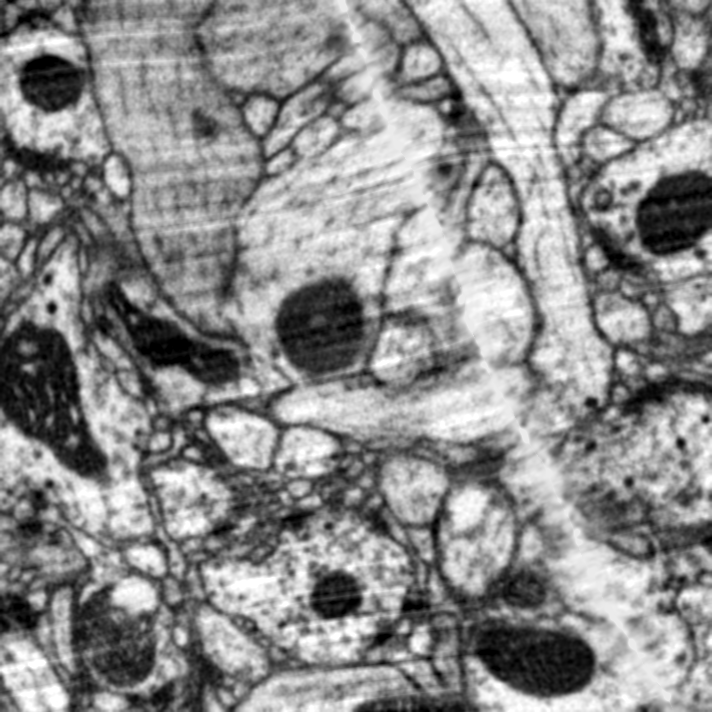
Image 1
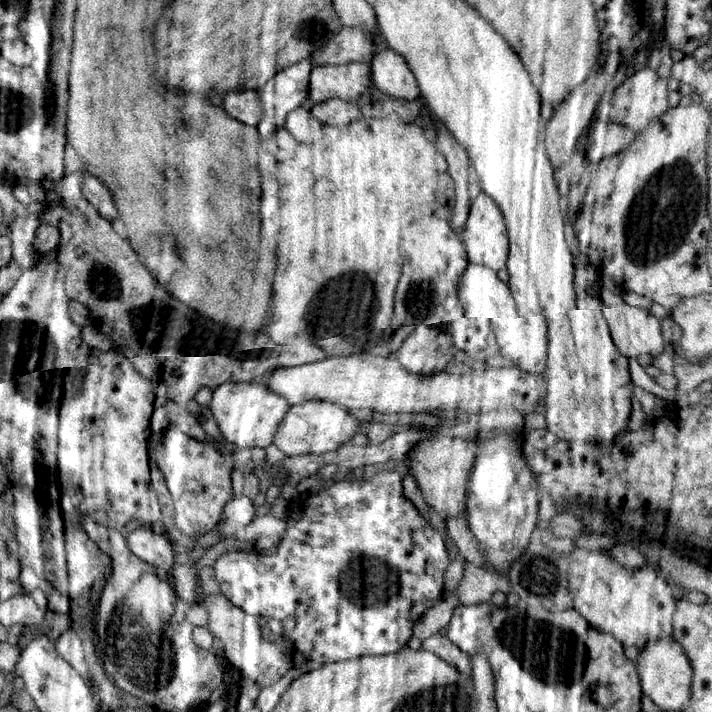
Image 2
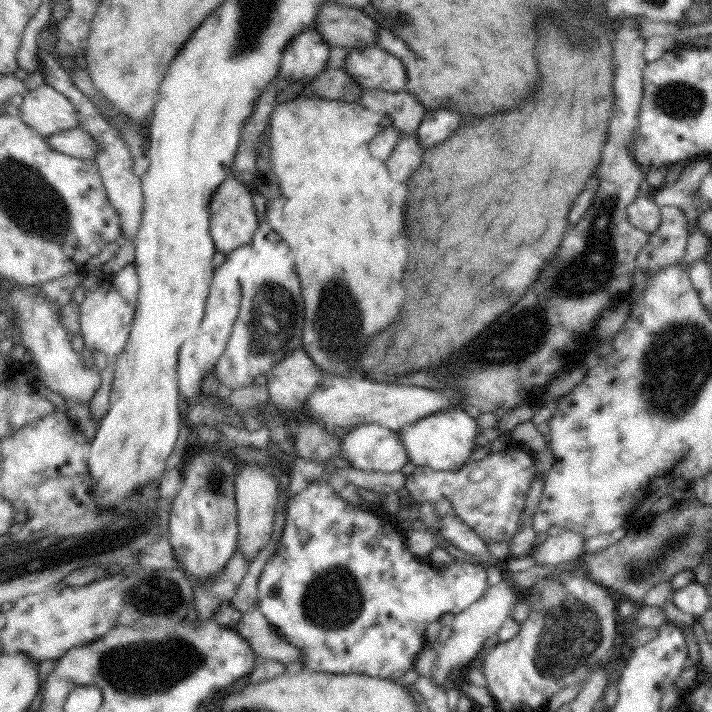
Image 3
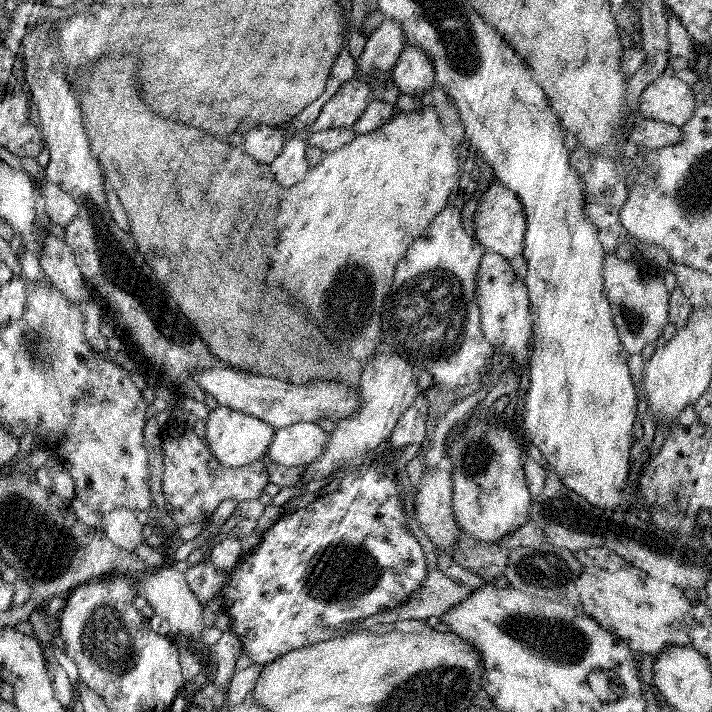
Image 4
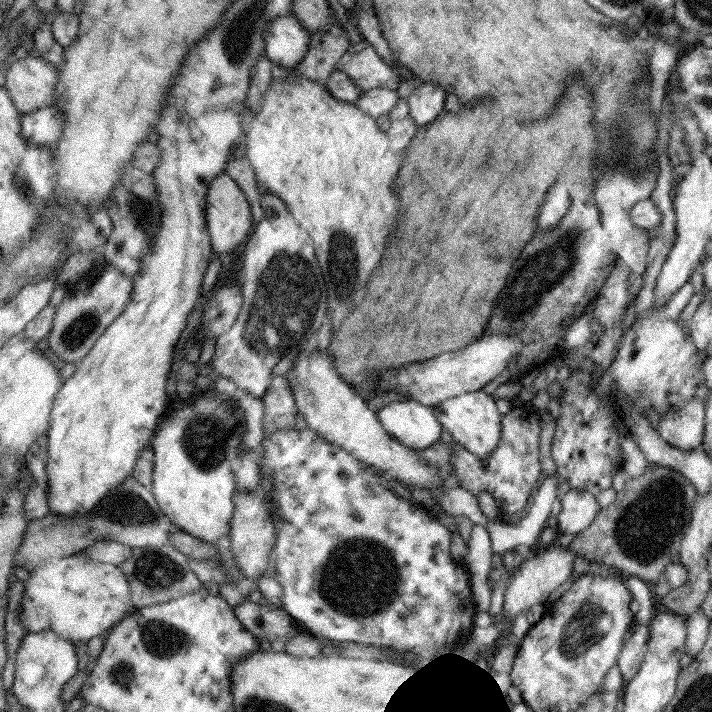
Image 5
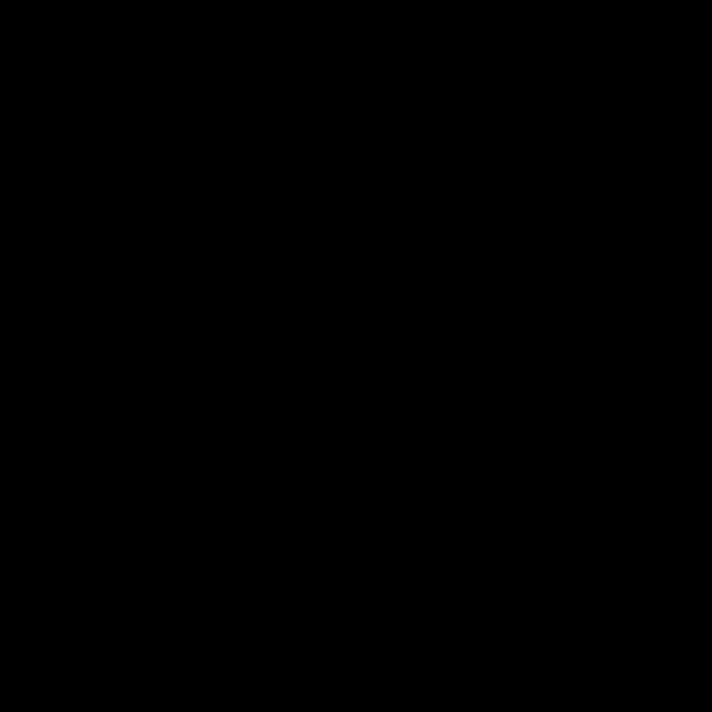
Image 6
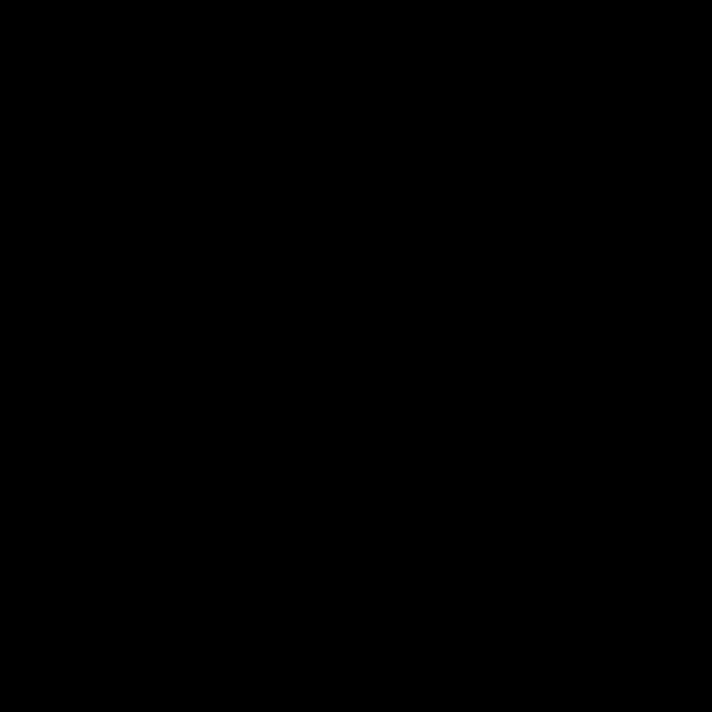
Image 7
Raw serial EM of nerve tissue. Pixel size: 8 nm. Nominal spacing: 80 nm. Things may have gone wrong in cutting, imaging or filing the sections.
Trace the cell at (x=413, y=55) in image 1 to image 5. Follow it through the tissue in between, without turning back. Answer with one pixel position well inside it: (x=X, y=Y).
(x=285, y=43)

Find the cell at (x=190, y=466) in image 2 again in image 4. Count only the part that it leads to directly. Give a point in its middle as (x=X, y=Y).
(x=194, y=482)

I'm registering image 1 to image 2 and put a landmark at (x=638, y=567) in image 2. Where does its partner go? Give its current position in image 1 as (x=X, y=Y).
(x=637, y=551)

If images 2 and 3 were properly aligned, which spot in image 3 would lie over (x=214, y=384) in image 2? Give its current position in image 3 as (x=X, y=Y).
(x=473, y=408)

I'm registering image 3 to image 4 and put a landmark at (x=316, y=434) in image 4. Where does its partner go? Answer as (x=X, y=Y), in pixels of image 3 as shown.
(x=363, y=436)

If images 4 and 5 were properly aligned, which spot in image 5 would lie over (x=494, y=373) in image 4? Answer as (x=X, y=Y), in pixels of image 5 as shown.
(x=207, y=367)

